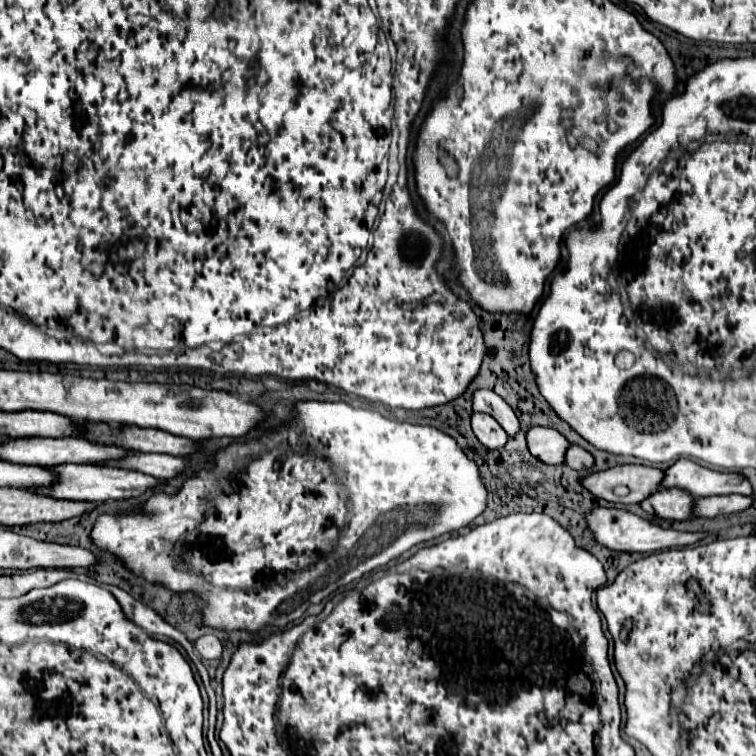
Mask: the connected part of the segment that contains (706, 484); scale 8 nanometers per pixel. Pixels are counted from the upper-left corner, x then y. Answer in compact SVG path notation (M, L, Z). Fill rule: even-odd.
M678 459L672 467L668 467L662 487L680 487L694 497L708 495L752 495L750 481L740 473L720 473L708 467L702 467L690 459Z

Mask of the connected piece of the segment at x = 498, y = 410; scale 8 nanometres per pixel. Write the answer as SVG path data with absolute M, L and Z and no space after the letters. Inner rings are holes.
M488 389L476 391L472 397L472 407L474 407L474 411L482 411L482 413L492 415L510 437L514 437L520 431L520 421L516 417L516 413L494 391L488 391Z

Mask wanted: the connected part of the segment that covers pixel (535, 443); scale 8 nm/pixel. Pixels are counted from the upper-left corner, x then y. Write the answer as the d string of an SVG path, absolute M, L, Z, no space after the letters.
M532 427L526 433L528 449L534 457L546 465L564 465L566 451L570 447L568 439L550 427Z

